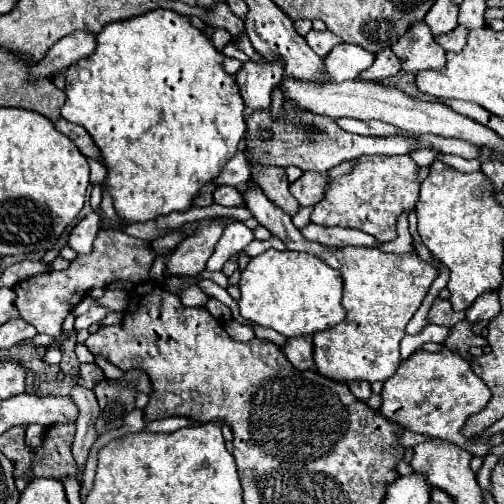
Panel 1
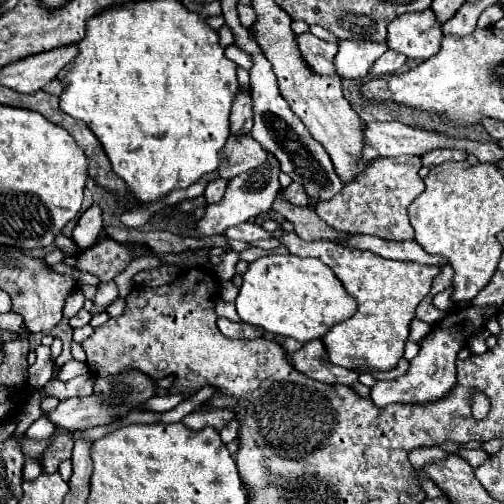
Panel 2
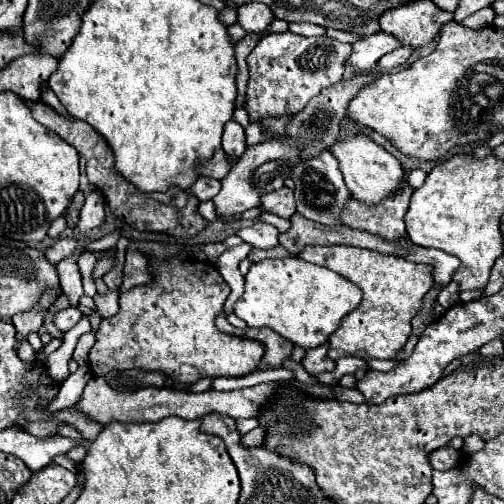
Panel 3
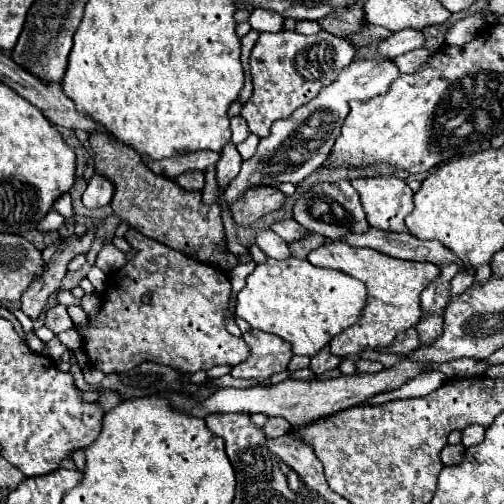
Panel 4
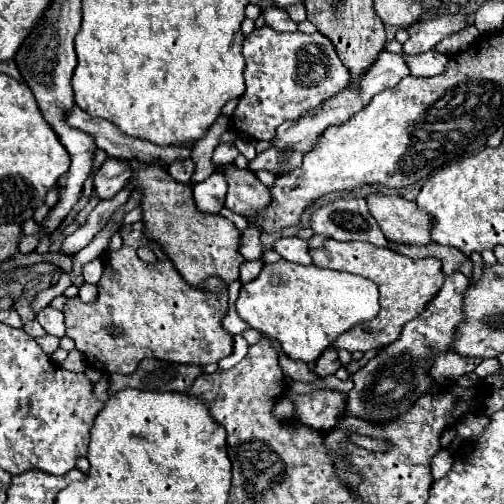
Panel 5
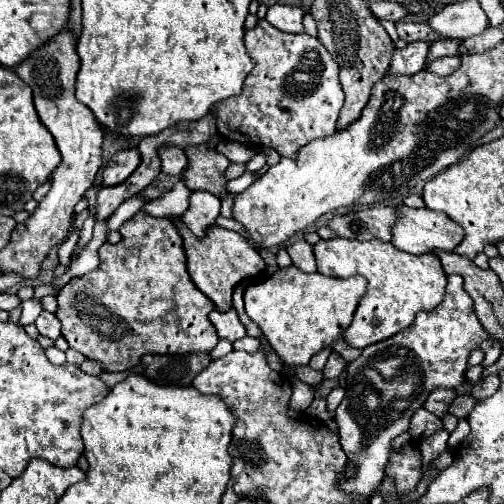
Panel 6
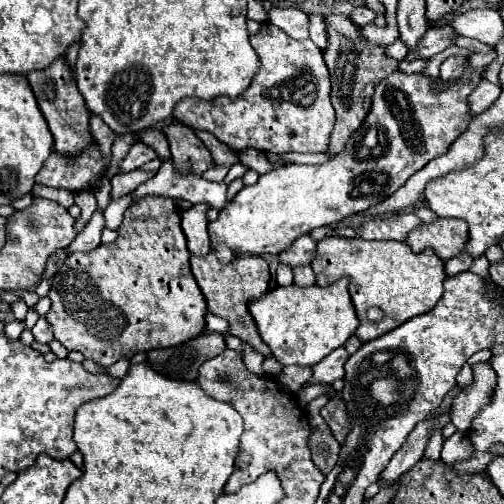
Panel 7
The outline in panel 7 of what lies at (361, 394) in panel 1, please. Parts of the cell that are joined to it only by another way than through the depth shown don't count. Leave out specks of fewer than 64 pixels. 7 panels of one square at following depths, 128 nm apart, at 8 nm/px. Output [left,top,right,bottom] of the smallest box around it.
[310,348,348,384]

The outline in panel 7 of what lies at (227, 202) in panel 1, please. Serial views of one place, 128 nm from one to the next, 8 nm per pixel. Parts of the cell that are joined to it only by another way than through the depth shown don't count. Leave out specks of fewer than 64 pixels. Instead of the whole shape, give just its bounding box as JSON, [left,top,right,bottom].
[140,130,172,162]

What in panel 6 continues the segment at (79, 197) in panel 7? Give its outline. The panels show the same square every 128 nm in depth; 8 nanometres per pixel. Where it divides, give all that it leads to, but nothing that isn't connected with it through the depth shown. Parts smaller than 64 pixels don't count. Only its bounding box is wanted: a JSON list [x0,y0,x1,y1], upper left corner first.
[58,230,80,272]

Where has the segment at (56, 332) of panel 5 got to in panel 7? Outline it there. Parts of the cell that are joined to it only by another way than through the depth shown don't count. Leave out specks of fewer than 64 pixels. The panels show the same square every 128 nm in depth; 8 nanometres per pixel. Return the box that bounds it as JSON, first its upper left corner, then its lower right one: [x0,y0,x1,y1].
[32,316,54,344]

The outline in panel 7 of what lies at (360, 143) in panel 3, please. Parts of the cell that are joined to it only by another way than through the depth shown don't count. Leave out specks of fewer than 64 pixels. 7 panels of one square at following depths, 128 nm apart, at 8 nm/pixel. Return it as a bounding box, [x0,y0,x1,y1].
[406,218,468,260]

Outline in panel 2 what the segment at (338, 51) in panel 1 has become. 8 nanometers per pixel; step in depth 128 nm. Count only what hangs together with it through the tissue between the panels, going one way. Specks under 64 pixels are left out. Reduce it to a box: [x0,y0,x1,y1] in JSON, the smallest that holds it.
[334,40,388,78]

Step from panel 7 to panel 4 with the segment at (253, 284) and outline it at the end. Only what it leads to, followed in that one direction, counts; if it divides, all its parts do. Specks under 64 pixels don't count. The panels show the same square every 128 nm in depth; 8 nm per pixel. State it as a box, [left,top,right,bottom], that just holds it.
[88,132,226,270]

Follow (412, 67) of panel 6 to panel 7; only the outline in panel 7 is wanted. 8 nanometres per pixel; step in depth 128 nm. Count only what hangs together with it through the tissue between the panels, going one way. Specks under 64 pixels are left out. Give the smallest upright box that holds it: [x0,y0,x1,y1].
[404,26,452,62]

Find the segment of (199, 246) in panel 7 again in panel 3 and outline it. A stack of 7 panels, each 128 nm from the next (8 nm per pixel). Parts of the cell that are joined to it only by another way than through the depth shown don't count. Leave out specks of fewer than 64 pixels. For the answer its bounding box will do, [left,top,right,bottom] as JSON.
[222,120,246,158]

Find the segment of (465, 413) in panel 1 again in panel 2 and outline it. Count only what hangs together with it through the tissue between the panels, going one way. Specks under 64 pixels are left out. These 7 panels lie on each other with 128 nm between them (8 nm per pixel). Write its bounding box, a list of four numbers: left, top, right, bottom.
[370,306,496,418]

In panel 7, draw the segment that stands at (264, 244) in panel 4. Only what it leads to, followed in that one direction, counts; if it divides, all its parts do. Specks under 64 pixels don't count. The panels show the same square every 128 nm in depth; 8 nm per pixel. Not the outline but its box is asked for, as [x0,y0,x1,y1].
[294,264,316,286]

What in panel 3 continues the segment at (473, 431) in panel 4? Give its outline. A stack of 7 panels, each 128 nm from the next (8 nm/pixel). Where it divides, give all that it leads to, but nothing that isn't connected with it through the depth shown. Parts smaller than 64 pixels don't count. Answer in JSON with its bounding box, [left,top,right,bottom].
[464,436,484,454]

